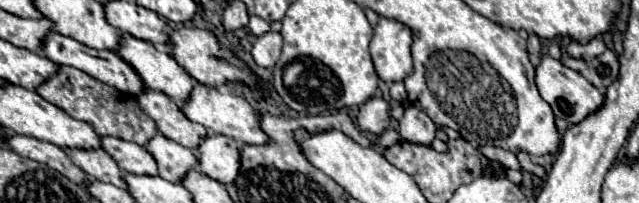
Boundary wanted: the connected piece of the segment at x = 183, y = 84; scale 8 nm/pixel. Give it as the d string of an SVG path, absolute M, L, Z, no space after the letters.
M126 33L122 35L118 55L138 71L148 89L166 93L178 105L194 89L196 81L176 63L176 59L148 41Z

